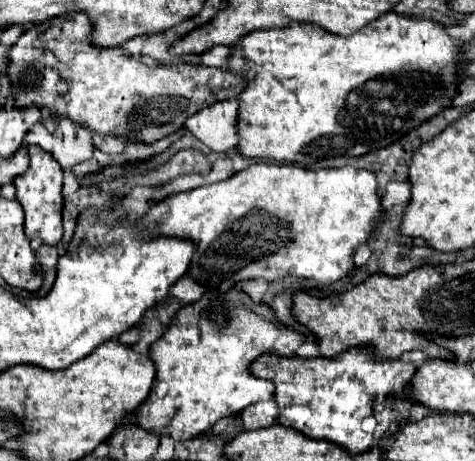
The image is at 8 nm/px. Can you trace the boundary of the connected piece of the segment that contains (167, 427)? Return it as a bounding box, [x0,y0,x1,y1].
[136,287,306,441]

